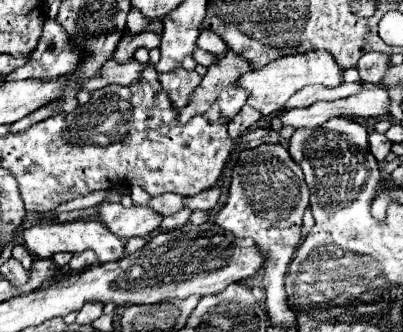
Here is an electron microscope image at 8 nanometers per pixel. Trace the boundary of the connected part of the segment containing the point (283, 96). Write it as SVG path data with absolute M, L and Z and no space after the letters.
M312 50L312 52L304 52L304 54L282 56L270 64L266 64L260 70L248 72L238 80L238 86L250 92L250 98L246 100L248 106L256 108L262 116L270 116L270 114L278 112L284 106L284 102L290 96L294 96L298 90L302 90L304 86L310 86L310 84L338 86L342 82L342 74L344 74L344 68L336 64L334 56L330 56L326 50Z

